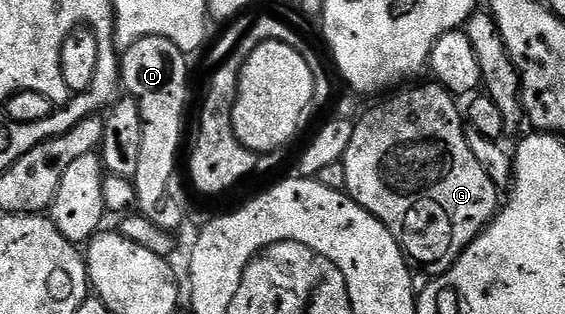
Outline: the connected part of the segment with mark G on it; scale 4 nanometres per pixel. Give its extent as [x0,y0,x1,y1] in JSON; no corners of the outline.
[343,83,498,275]

